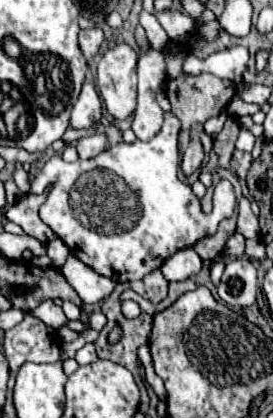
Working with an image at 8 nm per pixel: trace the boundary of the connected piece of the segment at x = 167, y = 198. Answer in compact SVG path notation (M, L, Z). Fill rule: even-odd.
M166 113L162 131L148 143L120 143L108 151L102 151L94 159L78 159L76 163L66 163L58 153L52 155L32 181L32 193L42 193L48 185L52 185L50 195L40 205L40 219L50 225L50 229L68 245L72 255L76 255L96 273L110 277L116 283L138 281L152 273L170 255L196 245L202 237L214 235L218 227L218 223L202 211L202 199L192 193L188 183L178 179L178 135L180 121L172 113Z

